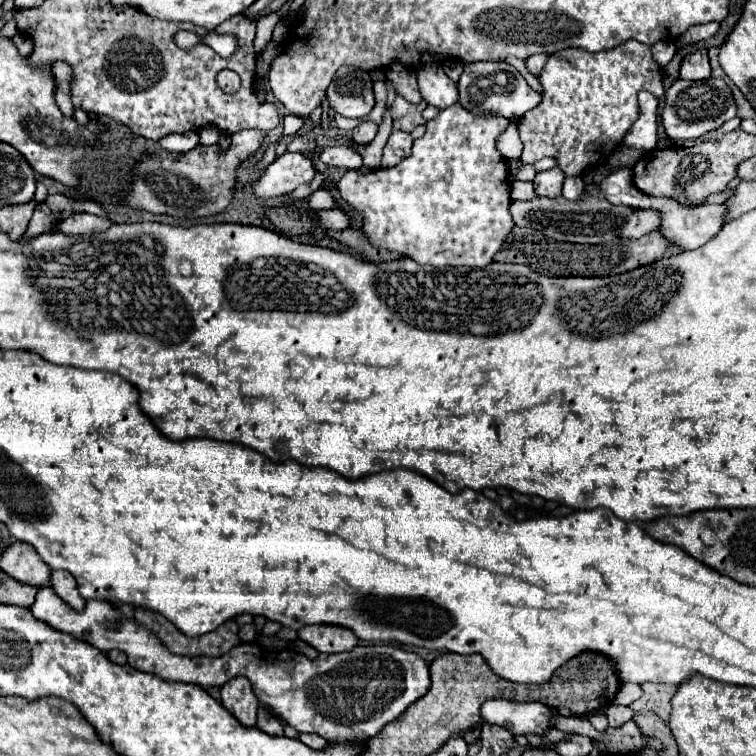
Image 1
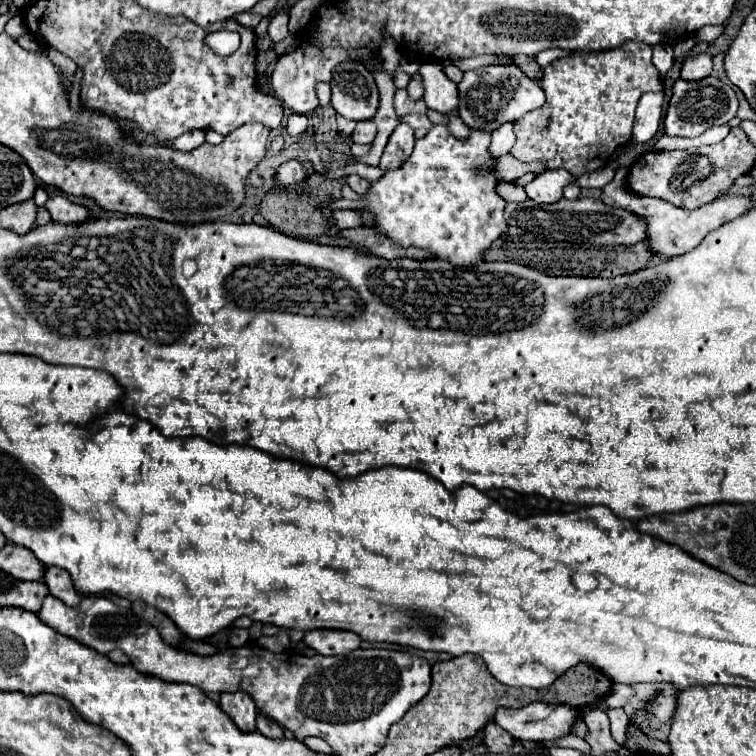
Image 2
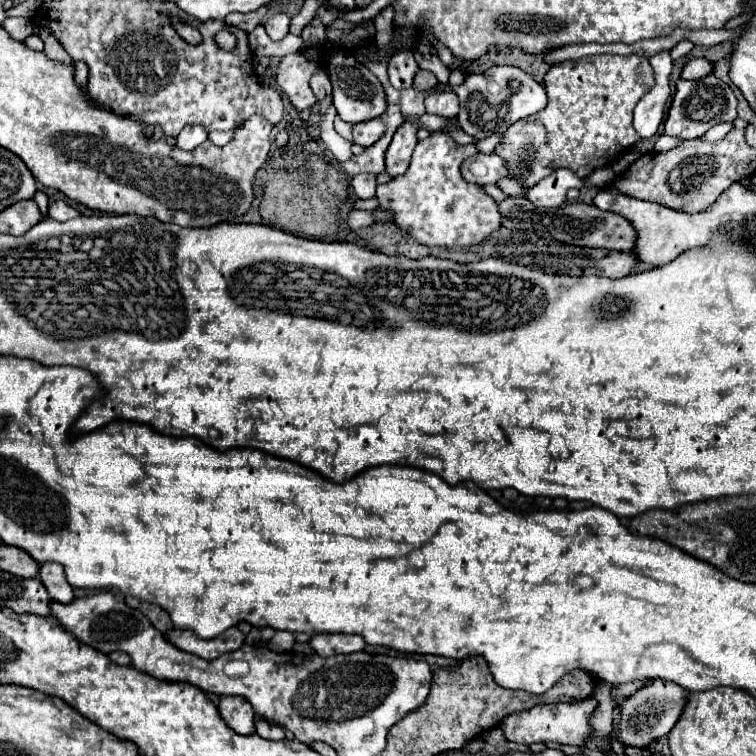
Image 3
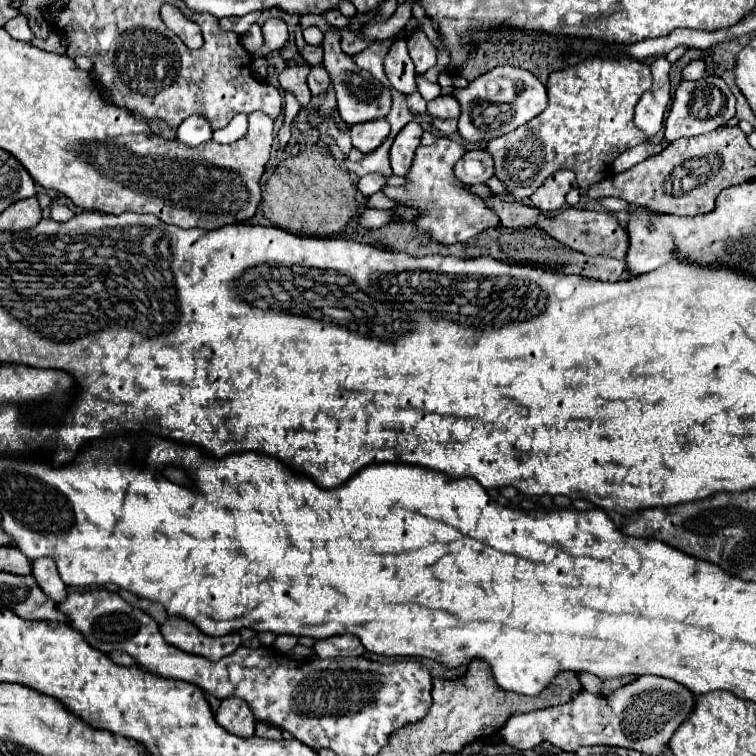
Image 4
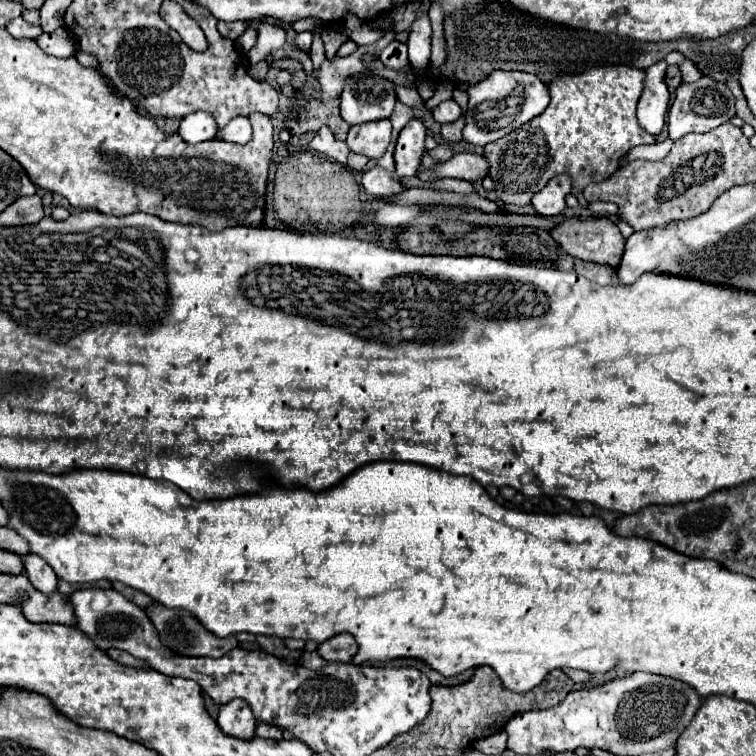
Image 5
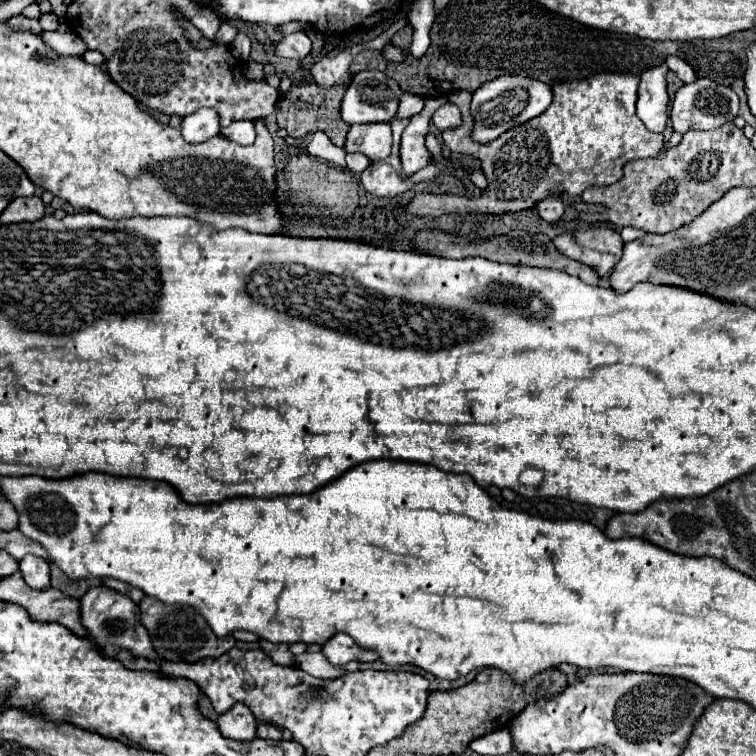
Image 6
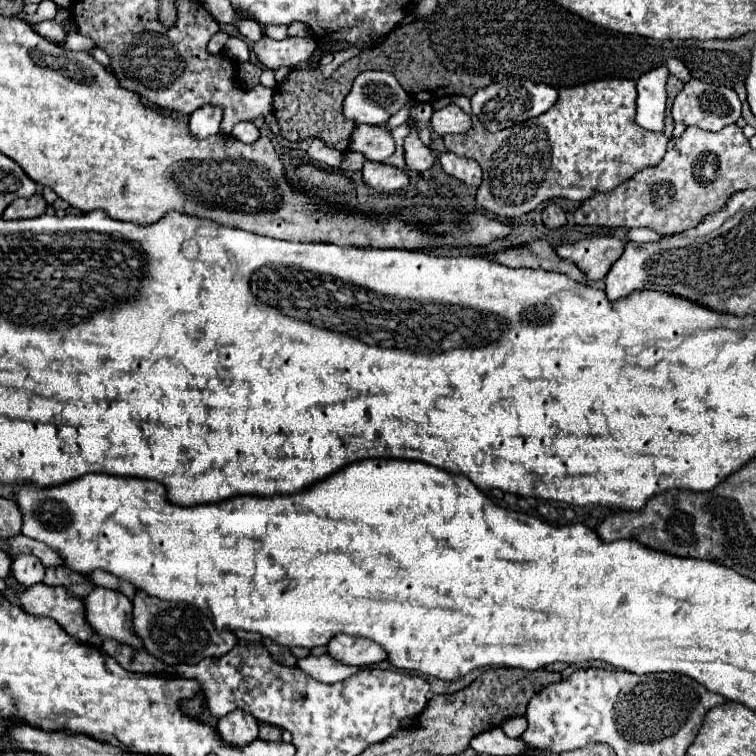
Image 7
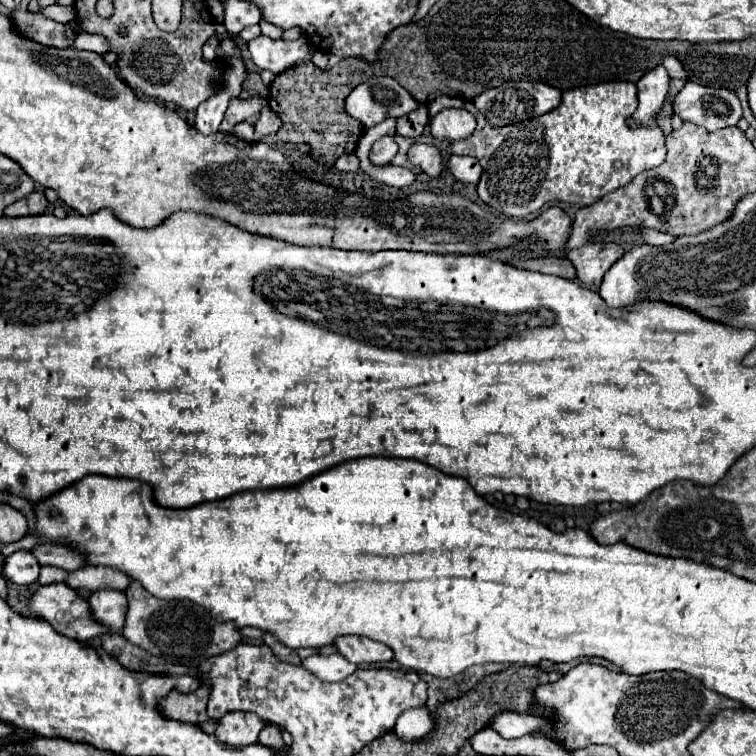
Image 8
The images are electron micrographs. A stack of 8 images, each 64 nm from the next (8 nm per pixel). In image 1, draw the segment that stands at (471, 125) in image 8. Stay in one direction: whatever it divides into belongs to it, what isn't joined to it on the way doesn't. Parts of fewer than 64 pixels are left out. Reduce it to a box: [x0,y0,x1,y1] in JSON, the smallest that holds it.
[418,64,458,108]

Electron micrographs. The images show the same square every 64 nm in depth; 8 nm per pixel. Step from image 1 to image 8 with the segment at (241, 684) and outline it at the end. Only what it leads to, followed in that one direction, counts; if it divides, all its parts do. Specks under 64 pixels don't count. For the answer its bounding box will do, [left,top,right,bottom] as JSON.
[214,712,264,746]

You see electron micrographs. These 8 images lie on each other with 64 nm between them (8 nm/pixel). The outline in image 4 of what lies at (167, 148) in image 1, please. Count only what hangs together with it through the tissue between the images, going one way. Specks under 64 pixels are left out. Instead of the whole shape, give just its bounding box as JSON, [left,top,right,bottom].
[178,116,212,146]

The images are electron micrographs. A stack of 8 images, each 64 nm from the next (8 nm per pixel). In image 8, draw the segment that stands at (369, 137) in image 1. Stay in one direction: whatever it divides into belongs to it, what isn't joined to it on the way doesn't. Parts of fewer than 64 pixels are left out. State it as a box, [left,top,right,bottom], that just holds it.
[370,136,398,166]

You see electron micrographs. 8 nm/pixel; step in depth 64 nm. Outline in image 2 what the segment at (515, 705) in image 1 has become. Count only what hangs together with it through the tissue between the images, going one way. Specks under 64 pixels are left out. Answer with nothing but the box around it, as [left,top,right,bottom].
[494,702,578,740]

